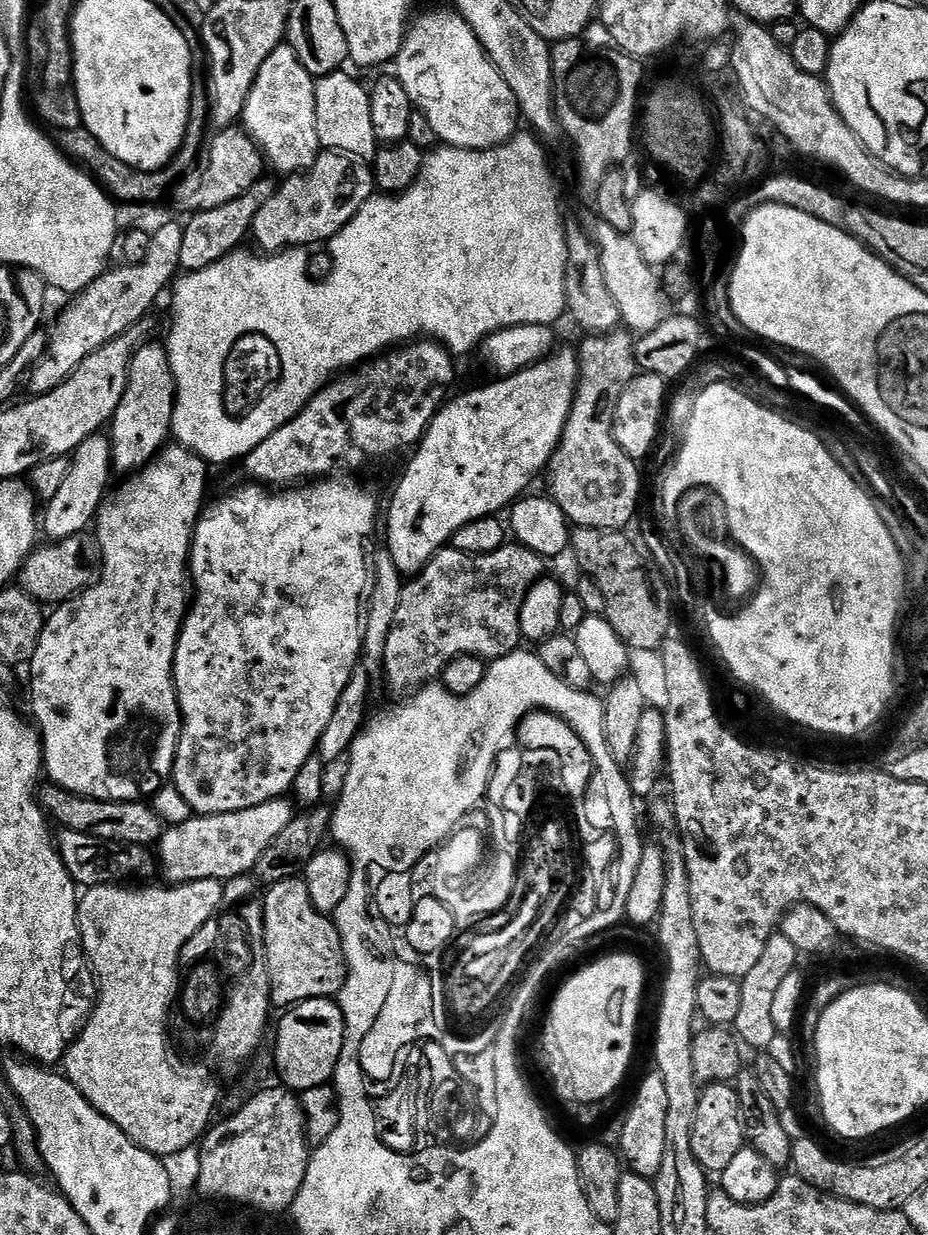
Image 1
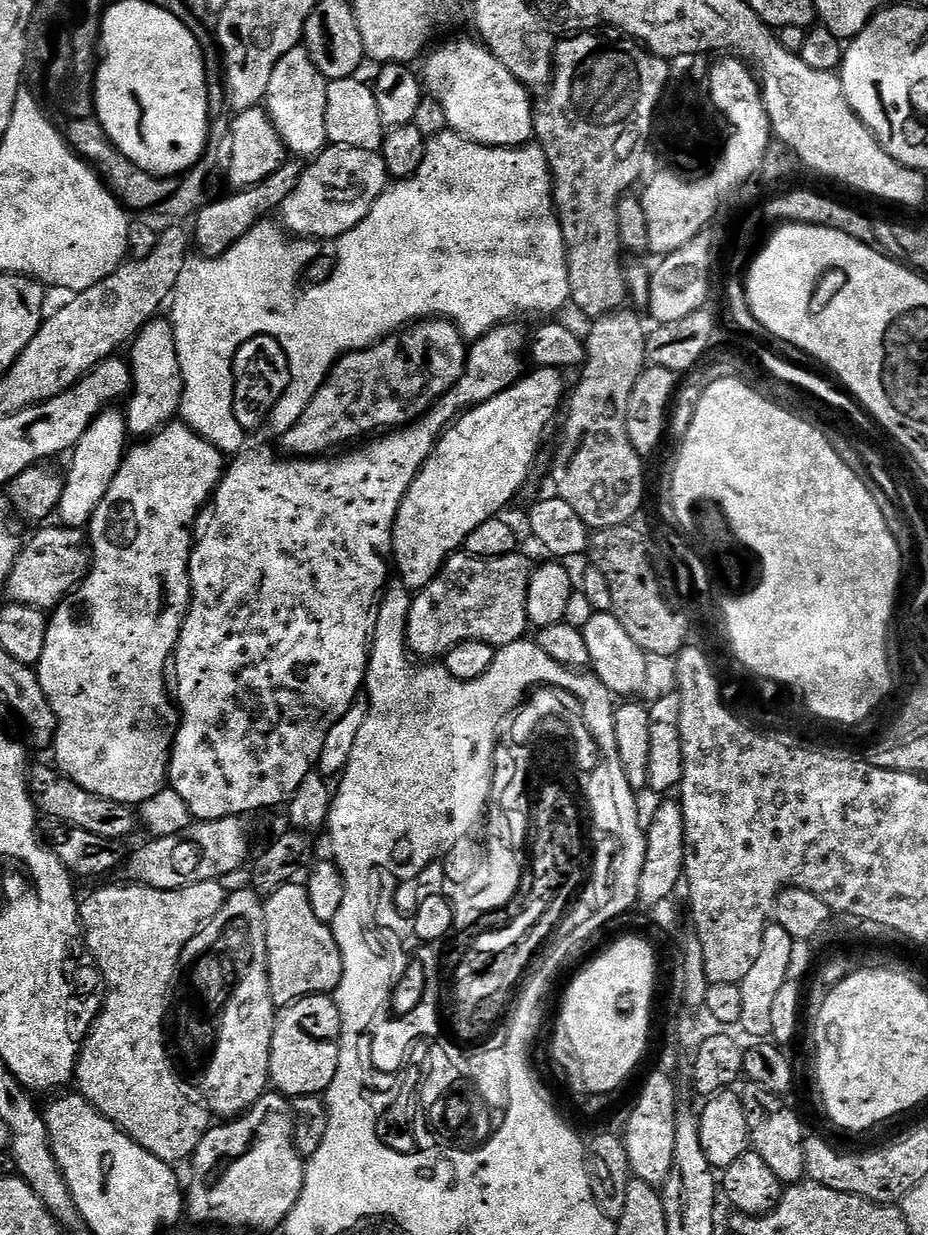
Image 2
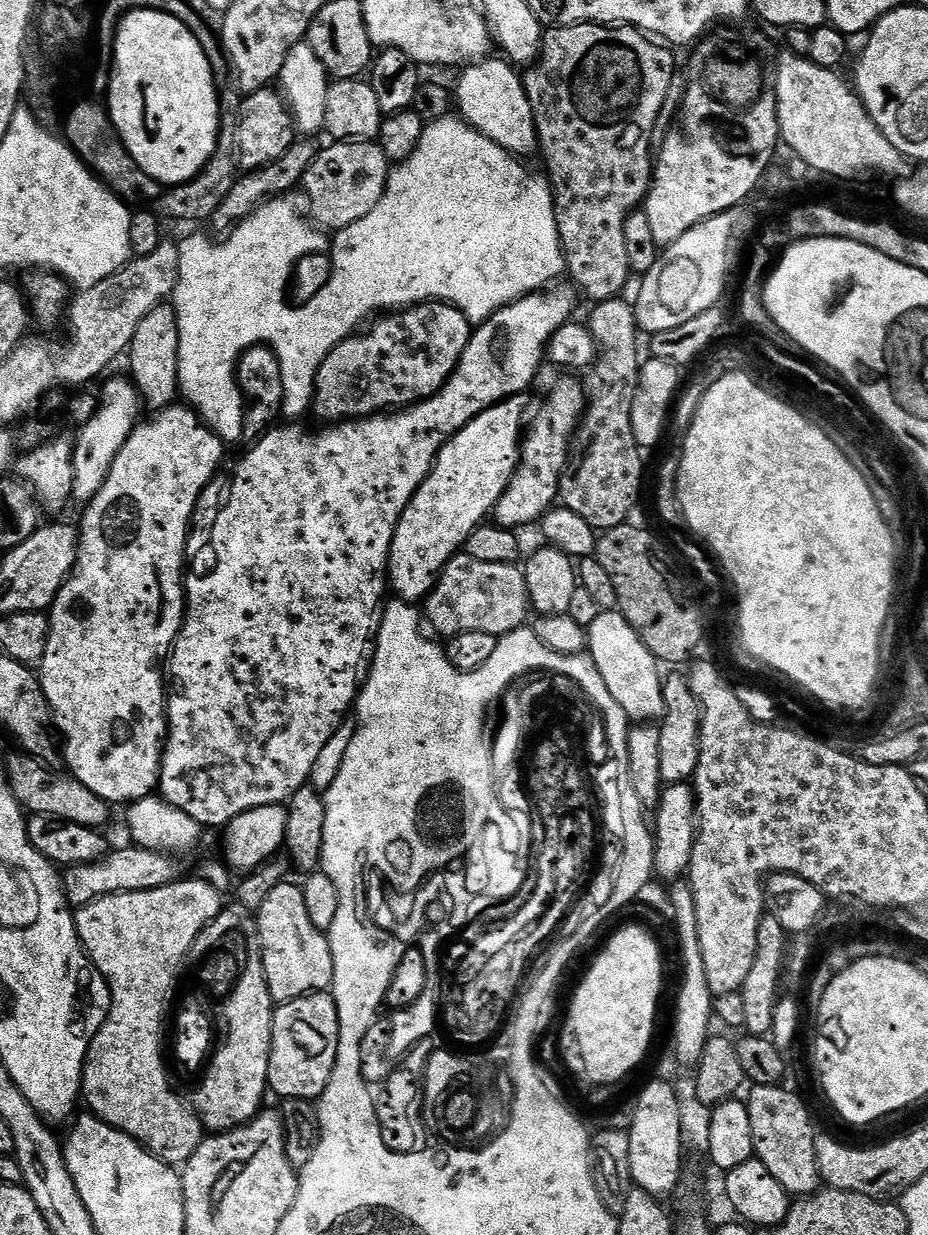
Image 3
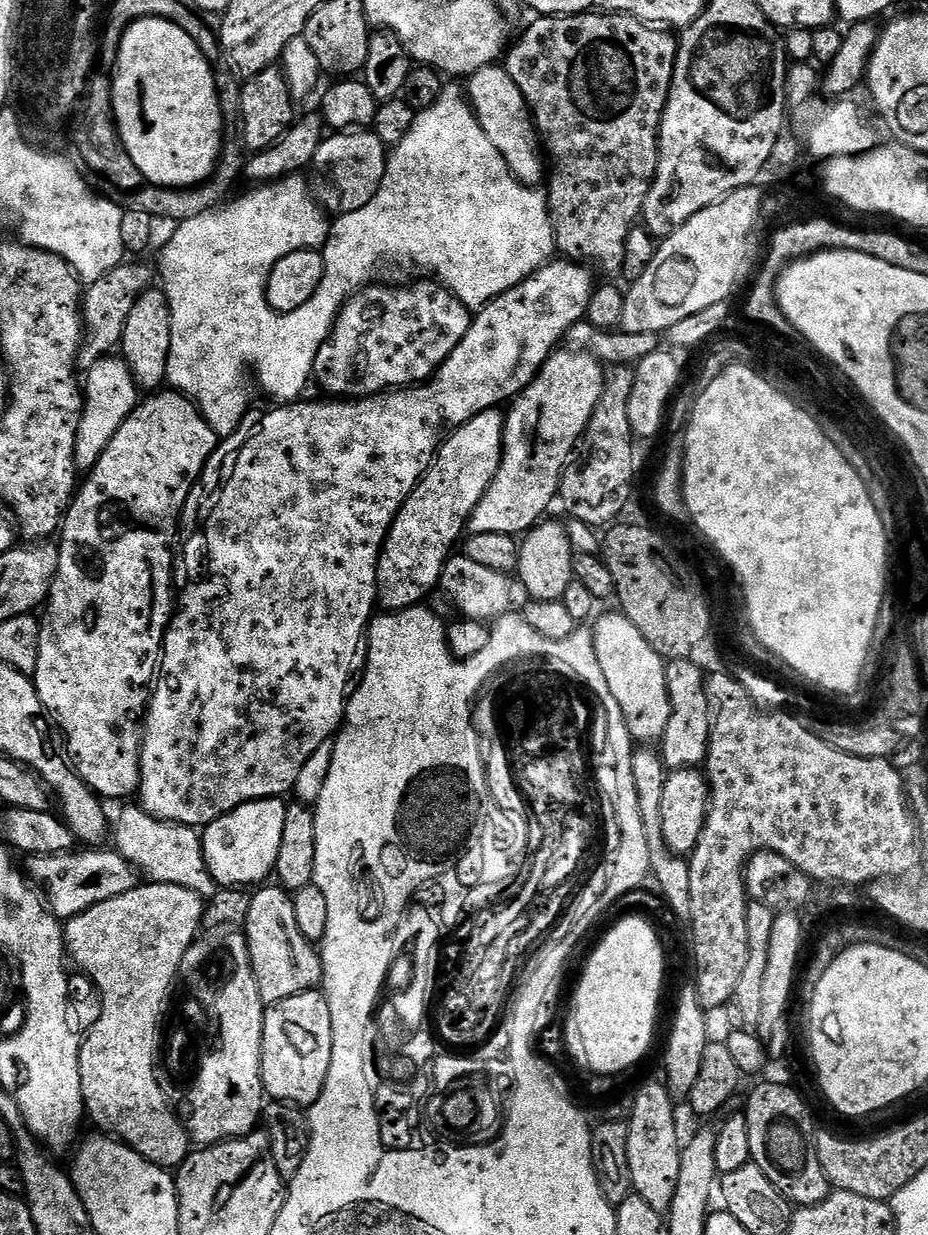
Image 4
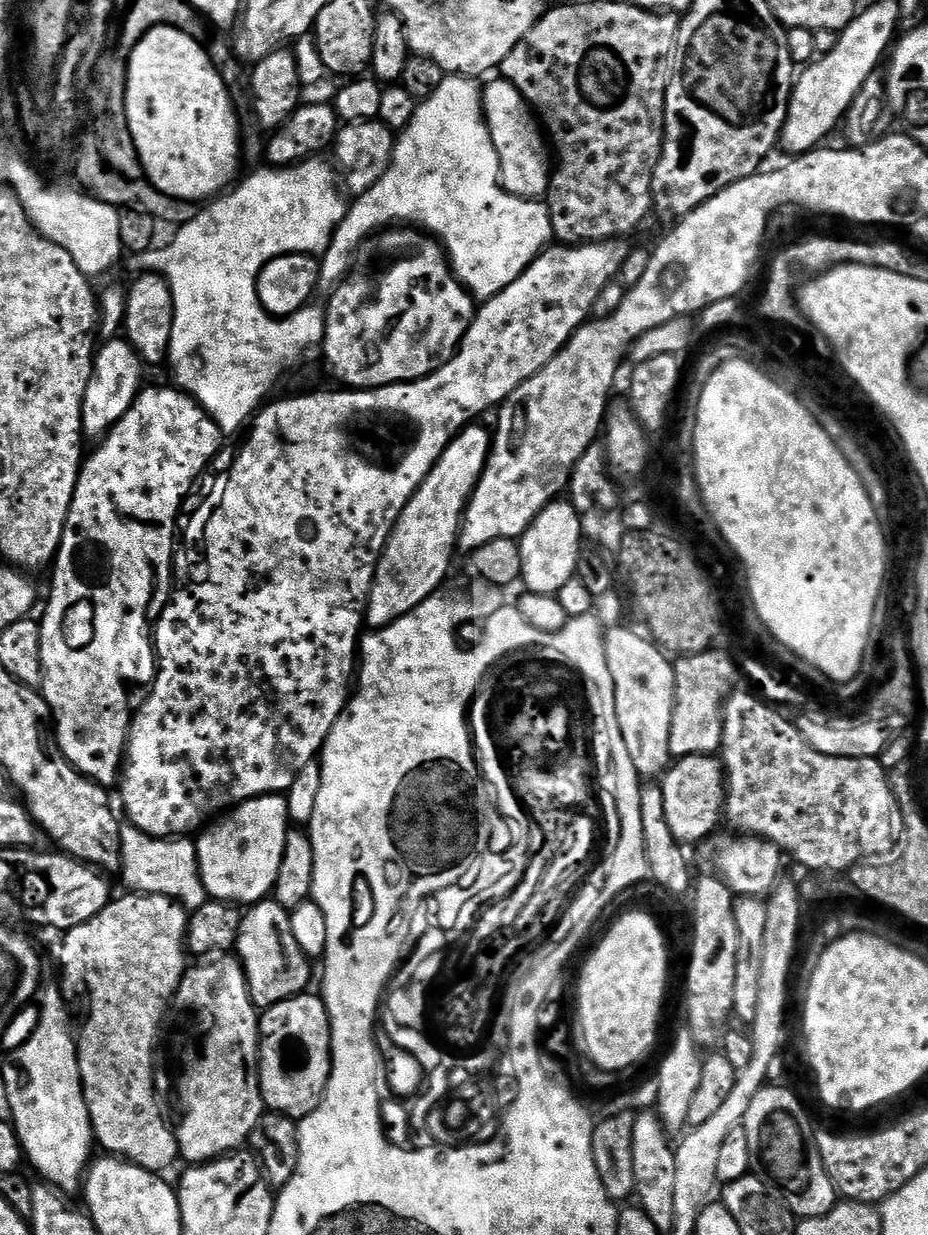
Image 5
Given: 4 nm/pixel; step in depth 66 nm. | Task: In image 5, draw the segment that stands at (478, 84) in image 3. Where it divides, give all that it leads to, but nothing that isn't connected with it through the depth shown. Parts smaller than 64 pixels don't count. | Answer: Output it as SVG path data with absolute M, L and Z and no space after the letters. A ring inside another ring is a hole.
M503 78L495 79L489 79L488 88L486 84L483 89L484 119L488 121L494 150L498 150L500 183L509 194L521 196L524 200L547 197L554 171L549 141L523 94L510 81Z

